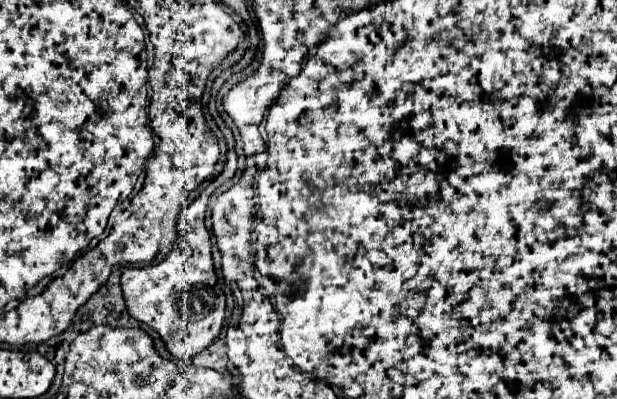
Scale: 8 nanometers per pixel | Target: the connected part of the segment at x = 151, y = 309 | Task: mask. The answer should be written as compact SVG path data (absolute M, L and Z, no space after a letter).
M236 155L236 170L223 170L218 174L208 188L194 200L190 202L182 214L180 214L180 222L178 222L178 234L180 240L174 244L174 248L170 250L170 254L166 256L164 262L156 264L156 266L148 266L148 268L122 268L122 276L120 276L120 286L124 292L124 300L126 300L126 310L132 318L136 318L138 322L150 326L152 330L156 330L160 334L160 338L166 342L166 348L176 354L182 360L192 360L198 352L202 352L204 348L208 348L210 344L216 342L222 324L224 324L224 310L226 310L226 298L222 296L220 288L214 288L218 284L216 272L214 272L214 264L212 254L210 254L210 232L206 230L204 224L204 214L206 214L206 204L210 194L222 184L234 177L237 171L238 158Z

